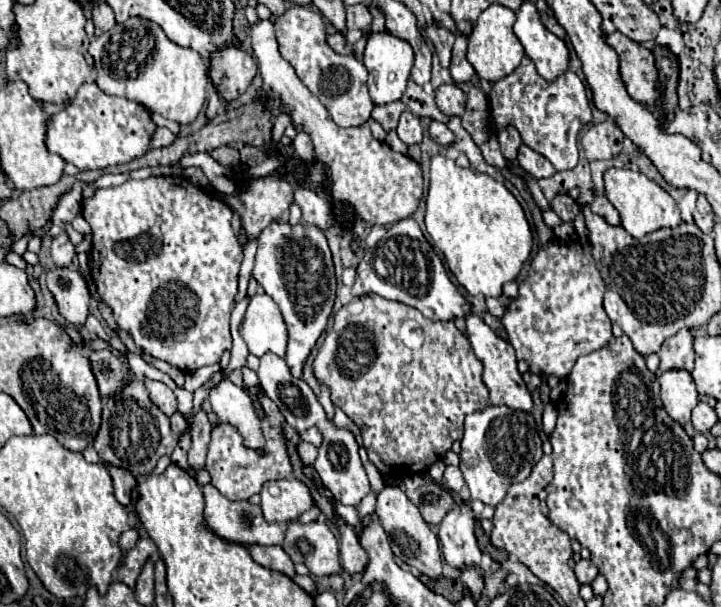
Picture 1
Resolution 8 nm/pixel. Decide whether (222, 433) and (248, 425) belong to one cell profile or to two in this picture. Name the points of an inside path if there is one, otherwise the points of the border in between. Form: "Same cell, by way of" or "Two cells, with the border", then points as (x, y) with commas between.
Two cells, with the border (221, 423), (230, 423), (236, 426), (243, 436), (245, 445), (261, 451), (265, 447), (265, 440), (261, 431), (261, 418)

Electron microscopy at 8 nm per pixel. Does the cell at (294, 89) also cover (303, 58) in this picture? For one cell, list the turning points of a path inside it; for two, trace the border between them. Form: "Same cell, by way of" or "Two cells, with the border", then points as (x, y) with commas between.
Two cells, with the border (274, 24), (280, 54), (294, 67), (298, 78), (308, 87), (308, 90), (328, 109), (332, 120), (338, 126), (343, 126), (344, 128), (366, 124)

